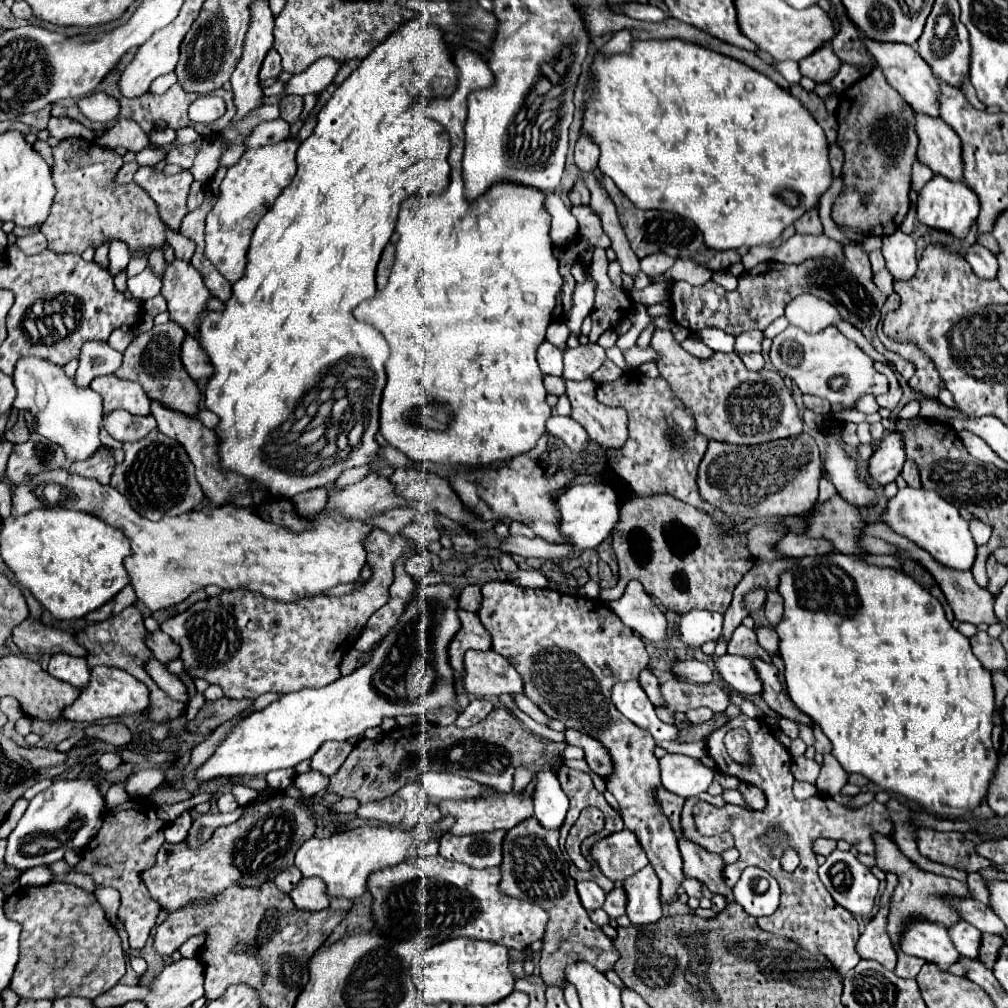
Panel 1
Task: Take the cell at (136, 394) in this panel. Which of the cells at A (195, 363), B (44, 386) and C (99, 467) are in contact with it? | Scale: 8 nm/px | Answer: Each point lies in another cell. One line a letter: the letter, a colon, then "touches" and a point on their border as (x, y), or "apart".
A: apart
B: touches (99, 398)
C: apart

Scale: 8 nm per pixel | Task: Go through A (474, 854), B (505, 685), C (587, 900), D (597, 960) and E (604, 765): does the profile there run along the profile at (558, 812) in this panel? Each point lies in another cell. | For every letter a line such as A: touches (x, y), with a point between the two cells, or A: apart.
A: apart
B: apart
C: apart
D: touches (543, 825)
E: apart

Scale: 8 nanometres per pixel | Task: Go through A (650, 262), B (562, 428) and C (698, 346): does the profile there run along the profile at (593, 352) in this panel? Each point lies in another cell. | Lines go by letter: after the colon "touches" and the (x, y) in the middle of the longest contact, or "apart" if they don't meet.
A: apart
B: apart
C: apart

